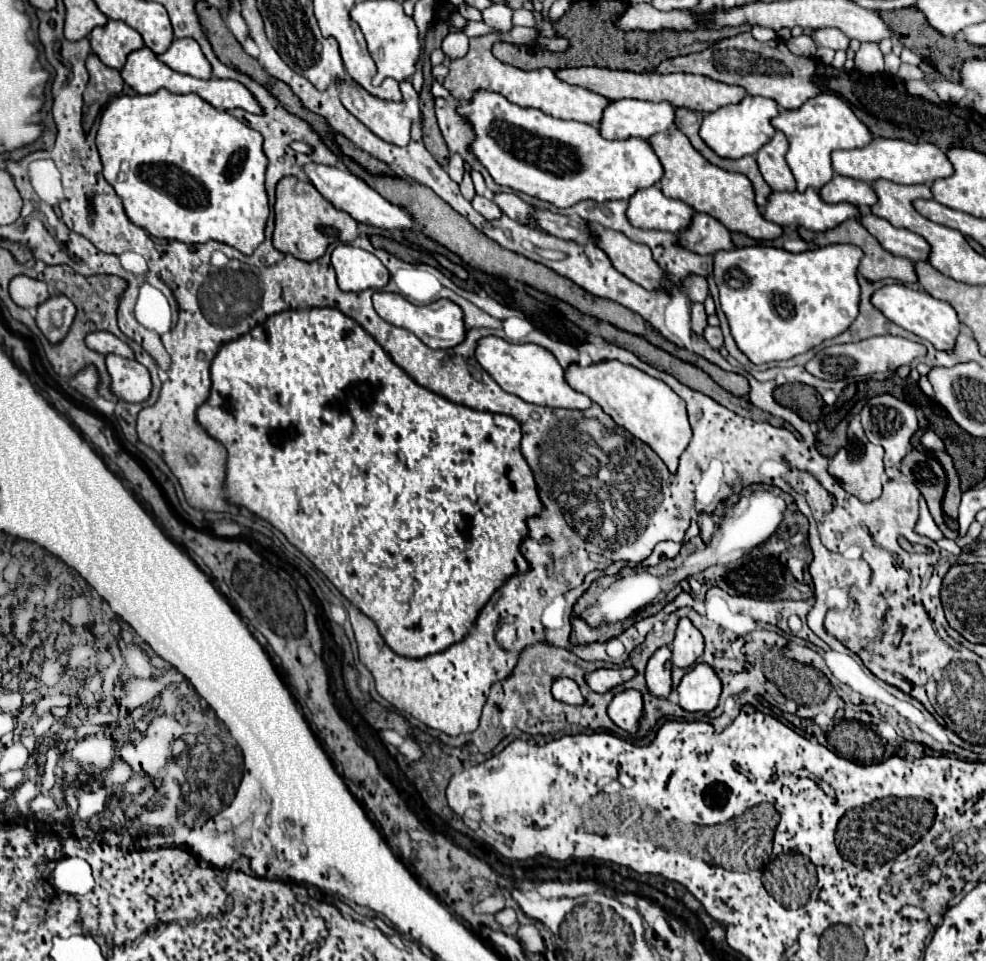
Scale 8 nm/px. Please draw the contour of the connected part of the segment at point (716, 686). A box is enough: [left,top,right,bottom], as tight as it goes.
[679,665,721,711]

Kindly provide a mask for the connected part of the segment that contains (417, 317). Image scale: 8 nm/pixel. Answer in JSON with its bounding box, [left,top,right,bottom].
[373,291,465,349]

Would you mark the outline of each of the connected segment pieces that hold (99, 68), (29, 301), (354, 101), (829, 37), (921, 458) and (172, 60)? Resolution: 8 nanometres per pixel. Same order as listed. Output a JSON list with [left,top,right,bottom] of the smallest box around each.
[[83,53,123,129],[9,275,49,309],[339,79,413,147],[813,27,849,49],[899,449,957,539],[157,39,211,79]]

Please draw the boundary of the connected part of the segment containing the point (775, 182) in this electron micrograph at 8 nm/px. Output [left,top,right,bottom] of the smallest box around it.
[755,131,795,191]

